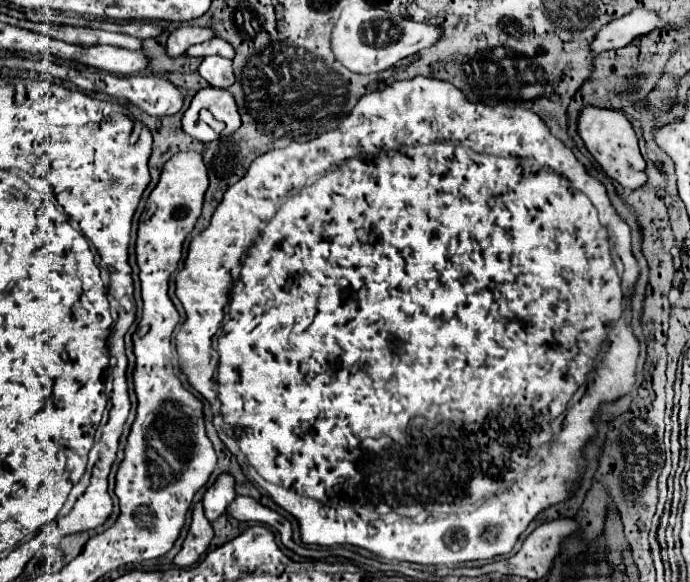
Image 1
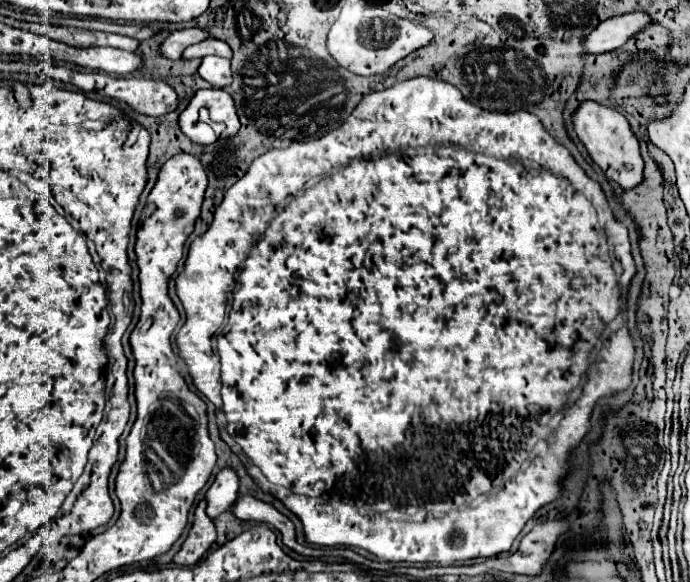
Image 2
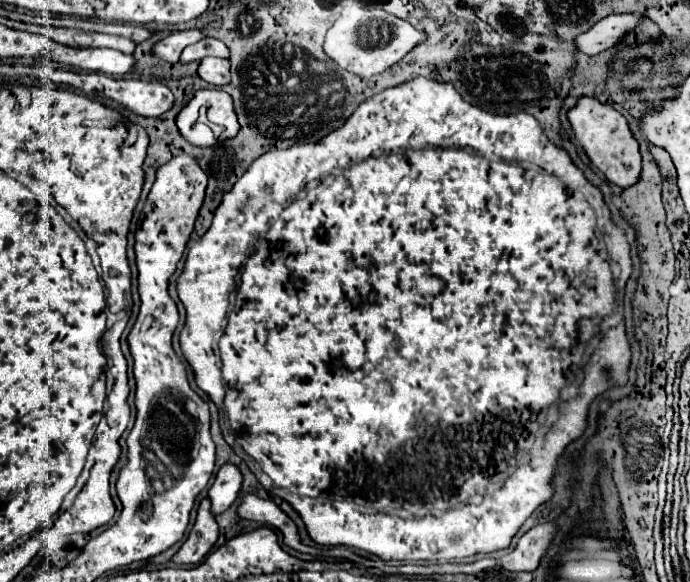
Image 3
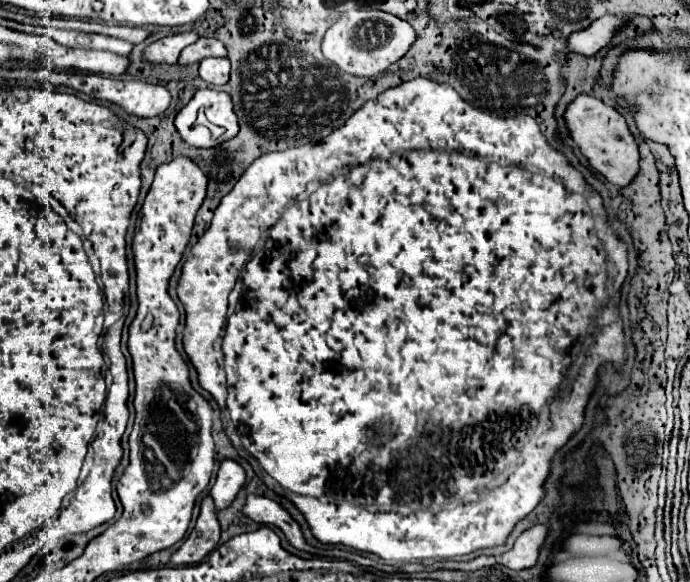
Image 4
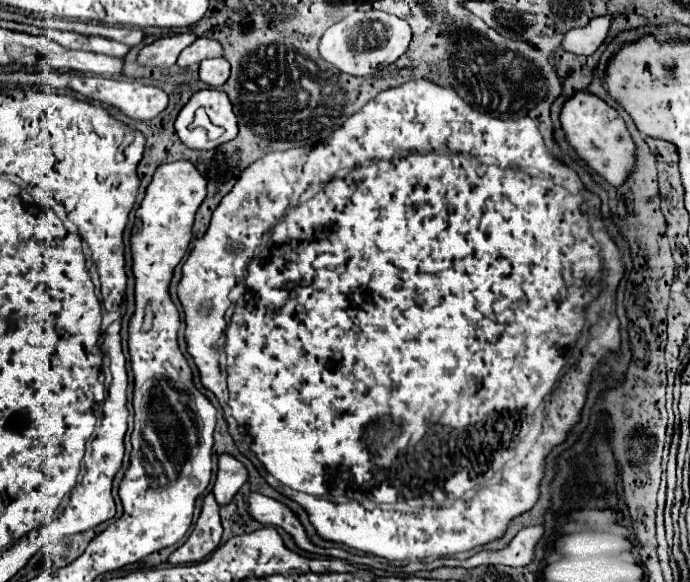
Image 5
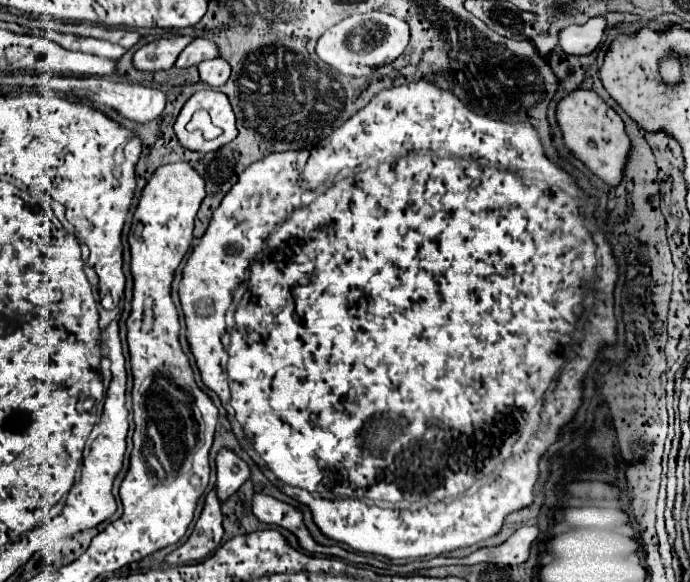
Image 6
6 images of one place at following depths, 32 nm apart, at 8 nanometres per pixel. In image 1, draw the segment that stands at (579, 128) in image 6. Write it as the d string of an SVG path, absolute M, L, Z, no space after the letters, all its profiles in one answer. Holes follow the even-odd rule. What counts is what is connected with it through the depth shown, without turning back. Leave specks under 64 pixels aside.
M586 106L578 118L578 134L584 140L588 152L600 162L602 170L616 182L620 182L628 190L636 190L646 184L646 162L638 148L638 138L634 134L632 124L620 110L604 110Z

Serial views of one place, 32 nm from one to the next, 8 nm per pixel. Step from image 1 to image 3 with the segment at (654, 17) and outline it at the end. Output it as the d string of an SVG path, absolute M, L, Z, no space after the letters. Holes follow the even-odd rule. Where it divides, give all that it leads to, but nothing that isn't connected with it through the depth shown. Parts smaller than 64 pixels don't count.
M612 14L608 18L602 18L600 22L596 22L588 32L578 36L578 48L584 54L600 54L608 48L614 48L616 44L620 44L626 34L634 32L636 26L642 22L644 16L636 16L636 14Z

